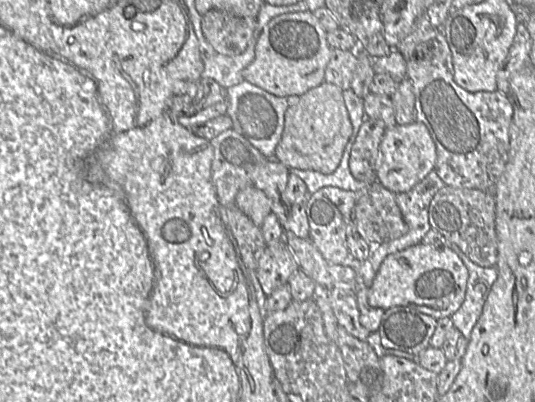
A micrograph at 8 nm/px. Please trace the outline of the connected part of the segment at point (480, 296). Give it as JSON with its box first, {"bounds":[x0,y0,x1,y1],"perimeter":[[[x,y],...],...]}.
{"bounds":[450,244,498,339],"perimeter":[[[451,244],[450,249],[462,260],[469,274],[464,302],[451,316],[454,327],[469,339],[497,279],[498,271],[496,267],[481,267],[475,264],[455,244]]]}

